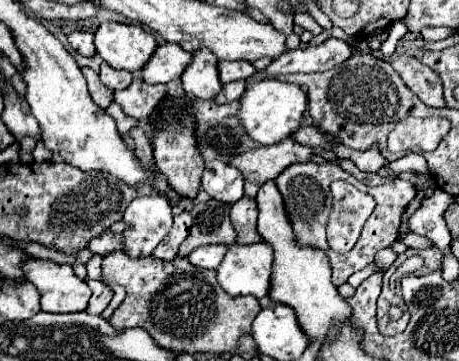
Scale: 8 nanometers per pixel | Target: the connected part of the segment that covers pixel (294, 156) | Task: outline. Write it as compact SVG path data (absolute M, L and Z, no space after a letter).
M283 140L273 146L259 146L237 154L231 164L239 168L245 176L245 196L255 198L261 184L275 180L283 168L297 162L309 162L313 158L313 148L303 146L293 140Z

